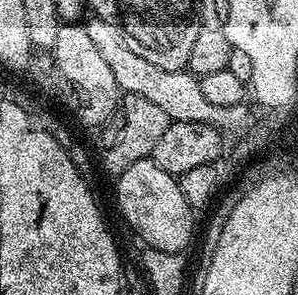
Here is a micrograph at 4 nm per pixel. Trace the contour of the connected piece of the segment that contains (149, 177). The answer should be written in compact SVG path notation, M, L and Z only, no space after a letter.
M152 159L135 162L122 176L116 177L117 204L125 215L125 220L145 239L151 248L163 251L186 251L189 239L193 236L195 213L187 198L183 198L178 177L159 170Z

